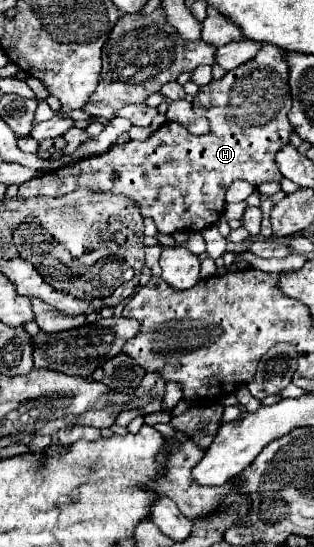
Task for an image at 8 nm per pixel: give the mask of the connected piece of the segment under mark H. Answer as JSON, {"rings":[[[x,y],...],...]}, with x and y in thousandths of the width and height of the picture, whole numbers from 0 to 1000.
{"rings":[[[838,80],[812,106],[729,128],[704,146],[678,146],[659,157],[640,157],[615,179],[621,208],[666,219],[666,241],[646,249],[621,249],[596,238],[596,230],[570,223],[525,223],[506,238],[481,245],[475,256],[436,260],[411,256],[404,263],[360,263],[341,278],[283,285],[245,296],[194,303],[182,314],[137,318],[99,325],[61,340],[61,362],[92,358],[207,358],[232,347],[277,344],[303,351],[354,351],[392,355],[436,369],[455,399],[487,399],[500,420],[513,428],[551,428],[564,420],[589,424],[640,424],[659,413],[697,406],[704,388],[717,380],[717,351],[748,329],[780,329],[806,340],[831,333],[895,333],[895,314],[876,300],[876,282],[920,263],[920,249],[933,230],[914,219],[927,201],[927,172],[920,172],[920,117],[895,88],[869,80]]]}

